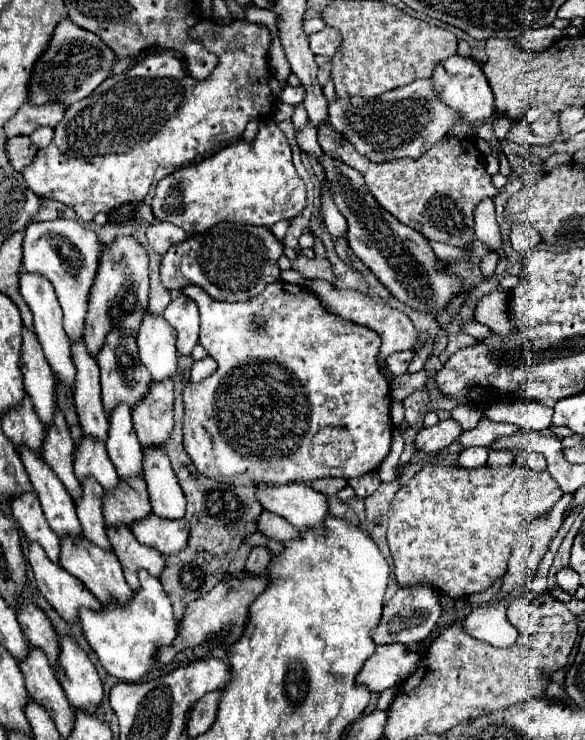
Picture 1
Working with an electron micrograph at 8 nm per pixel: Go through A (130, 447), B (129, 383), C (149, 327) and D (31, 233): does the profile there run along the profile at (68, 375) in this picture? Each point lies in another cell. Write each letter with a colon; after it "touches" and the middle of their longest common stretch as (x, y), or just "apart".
A: apart
B: apart
C: apart
D: touches (56, 298)

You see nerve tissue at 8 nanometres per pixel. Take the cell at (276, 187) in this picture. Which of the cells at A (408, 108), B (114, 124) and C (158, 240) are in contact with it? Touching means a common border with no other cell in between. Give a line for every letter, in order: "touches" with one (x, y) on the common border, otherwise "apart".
A: apart
B: touches (194, 163)
C: touches (175, 225)

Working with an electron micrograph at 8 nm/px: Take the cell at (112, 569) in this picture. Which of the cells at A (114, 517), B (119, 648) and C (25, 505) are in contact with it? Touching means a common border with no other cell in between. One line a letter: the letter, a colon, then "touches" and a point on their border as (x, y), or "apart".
A: apart
B: touches (118, 601)
C: touches (59, 550)

